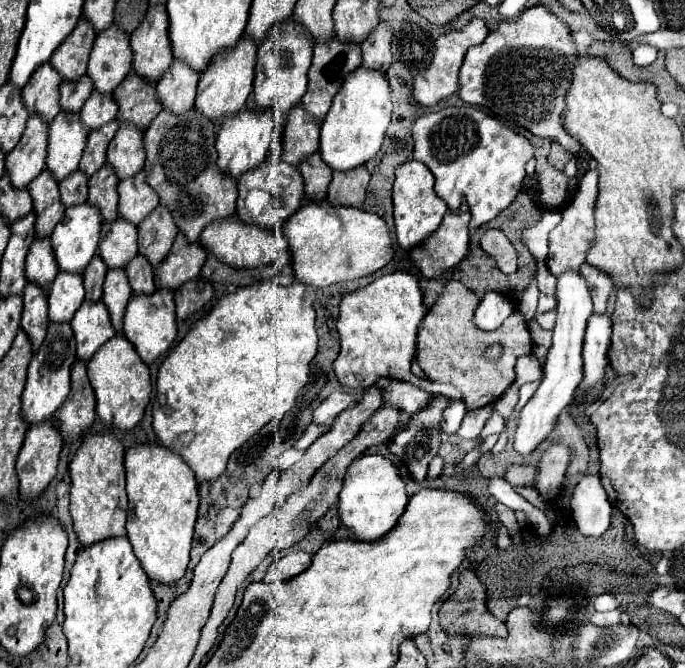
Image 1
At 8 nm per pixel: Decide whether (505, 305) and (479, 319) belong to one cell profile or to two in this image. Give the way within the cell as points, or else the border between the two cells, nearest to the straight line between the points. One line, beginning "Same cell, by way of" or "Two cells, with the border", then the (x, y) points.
Same cell, by way of (502, 316)

